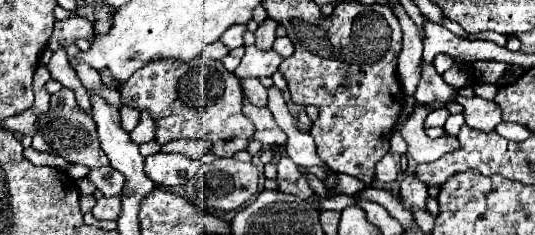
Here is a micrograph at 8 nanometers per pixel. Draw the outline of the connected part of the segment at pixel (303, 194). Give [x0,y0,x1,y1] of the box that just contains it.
[278,176,314,200]

